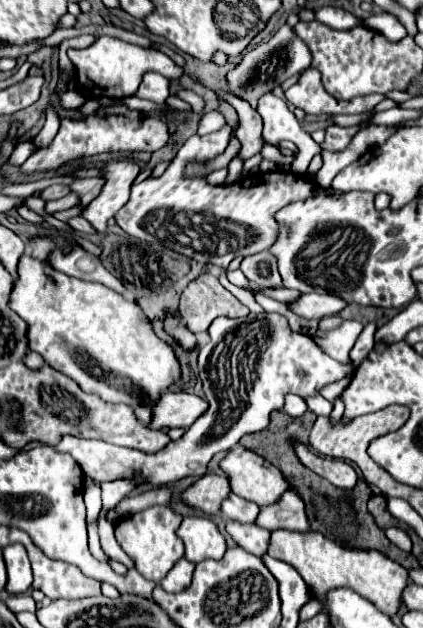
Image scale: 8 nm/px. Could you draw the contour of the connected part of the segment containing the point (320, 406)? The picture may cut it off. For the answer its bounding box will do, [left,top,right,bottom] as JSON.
[306,394,334,416]

